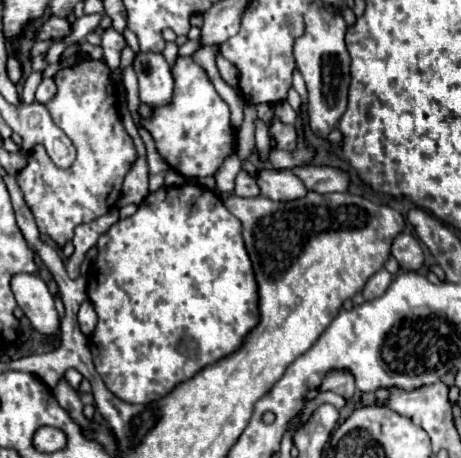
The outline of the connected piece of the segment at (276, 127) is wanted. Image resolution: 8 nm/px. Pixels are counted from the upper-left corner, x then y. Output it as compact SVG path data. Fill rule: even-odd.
M274 116L272 122L270 122L270 136L272 136L272 140L276 140L278 150L292 152L296 148L296 128L294 128L294 124L284 124L284 122L280 122L280 118Z

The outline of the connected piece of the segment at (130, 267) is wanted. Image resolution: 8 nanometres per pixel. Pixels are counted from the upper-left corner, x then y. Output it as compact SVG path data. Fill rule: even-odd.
M190 182L148 194L134 216L118 220L100 236L96 248L98 256L88 274L88 298L98 314L90 352L106 388L128 404L164 398L202 368L234 354L260 322L258 284L244 248L242 224L208 188Z

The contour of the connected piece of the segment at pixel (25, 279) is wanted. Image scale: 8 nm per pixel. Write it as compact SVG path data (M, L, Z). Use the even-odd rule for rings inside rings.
M16 274L12 276L12 292L22 312L40 334L56 334L60 326L54 298L48 292L46 282L38 274Z

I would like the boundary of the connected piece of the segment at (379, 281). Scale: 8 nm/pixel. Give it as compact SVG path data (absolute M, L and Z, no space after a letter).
M382 268L380 272L376 272L376 274L366 282L366 286L364 286L364 290L362 290L364 298L366 298L366 300L374 300L374 298L382 296L382 294L386 292L386 288L388 288L390 282L392 282L390 272Z

